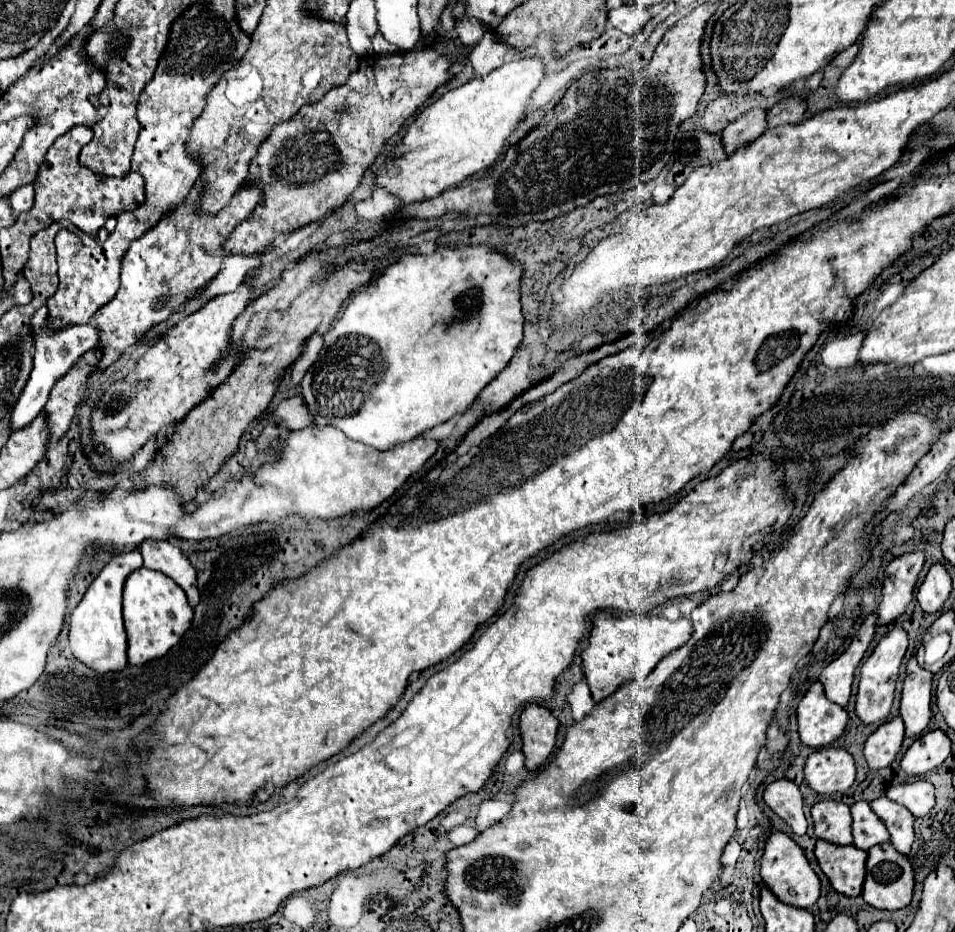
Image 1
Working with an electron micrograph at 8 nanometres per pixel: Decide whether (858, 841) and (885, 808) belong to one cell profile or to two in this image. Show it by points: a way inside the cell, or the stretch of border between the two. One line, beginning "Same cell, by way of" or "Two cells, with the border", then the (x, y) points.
Two cells, with the border (870, 802), (871, 809), (875, 811), (875, 813), (881, 818), (881, 821), (886, 825), (888, 834), (890, 835), (890, 839), (888, 840), (888, 842)

